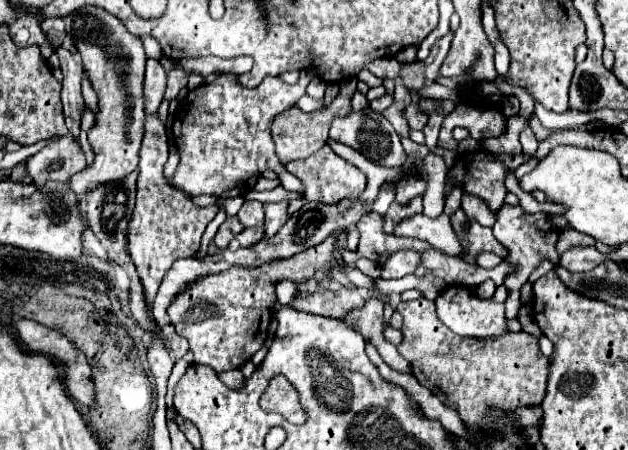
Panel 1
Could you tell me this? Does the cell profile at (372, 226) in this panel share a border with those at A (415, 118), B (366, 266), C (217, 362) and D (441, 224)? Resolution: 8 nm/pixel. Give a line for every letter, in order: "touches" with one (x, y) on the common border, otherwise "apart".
A: apart
B: touches (368, 259)
C: touches (334, 245)
D: touches (414, 238)

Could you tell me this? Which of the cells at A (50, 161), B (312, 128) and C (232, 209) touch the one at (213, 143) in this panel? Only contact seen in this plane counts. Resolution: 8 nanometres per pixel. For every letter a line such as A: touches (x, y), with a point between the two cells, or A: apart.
A: apart
B: touches (272, 137)
C: touches (230, 196)

